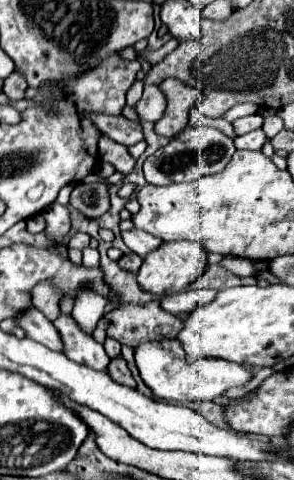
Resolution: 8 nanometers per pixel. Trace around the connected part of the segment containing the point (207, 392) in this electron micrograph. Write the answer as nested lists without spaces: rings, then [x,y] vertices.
[[[175,339],[147,341],[135,347],[135,365],[141,373],[143,383],[165,401],[213,401],[223,395],[229,387],[245,385],[253,373],[247,365],[233,365],[231,361],[185,361],[185,351],[177,345]]]

